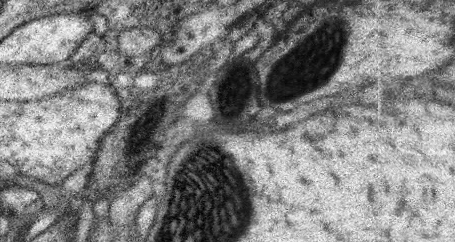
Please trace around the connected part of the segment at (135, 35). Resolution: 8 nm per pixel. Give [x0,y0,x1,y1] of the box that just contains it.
[117,25,166,60]

